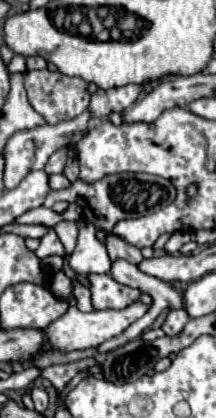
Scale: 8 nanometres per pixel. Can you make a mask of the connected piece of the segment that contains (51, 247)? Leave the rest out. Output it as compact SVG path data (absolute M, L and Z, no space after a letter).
M48 228L48 233L41 239L39 248L37 248L37 256L39 258L49 258L59 254L61 257L70 258L70 255L65 251L56 232L52 228Z

